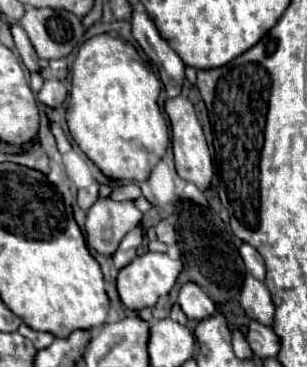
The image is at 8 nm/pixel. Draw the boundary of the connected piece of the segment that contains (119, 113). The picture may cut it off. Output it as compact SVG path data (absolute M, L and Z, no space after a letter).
M109 33L91 37L79 47L79 53L73 61L71 85L73 89L69 93L66 120L73 141L105 177L113 181L147 181L153 167L161 161L169 147L169 127L157 105L161 83L139 57L137 49L119 37L111 37Z

